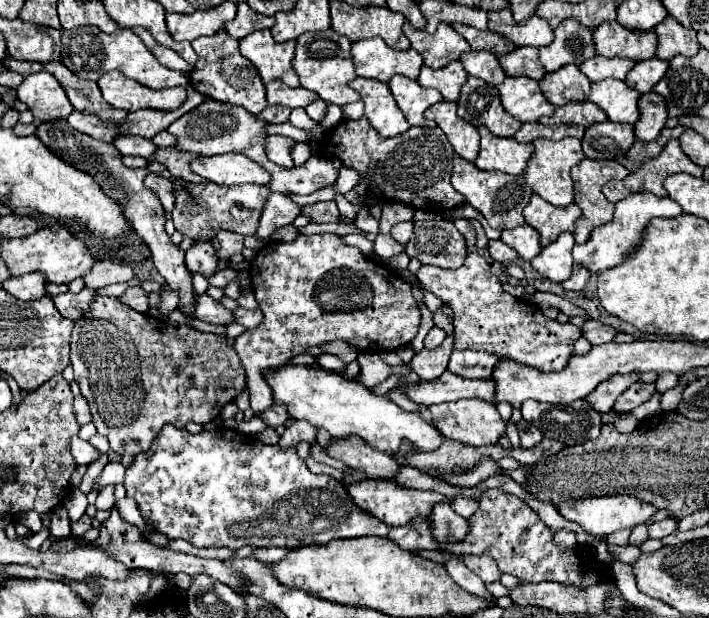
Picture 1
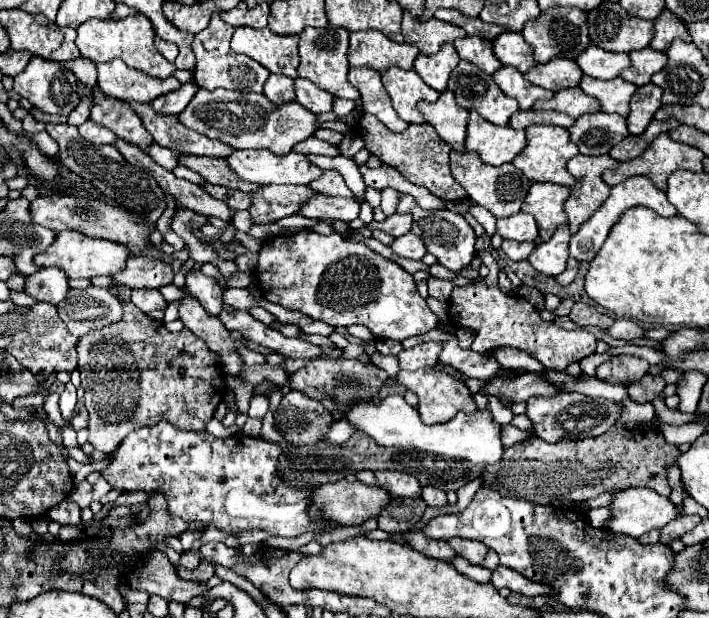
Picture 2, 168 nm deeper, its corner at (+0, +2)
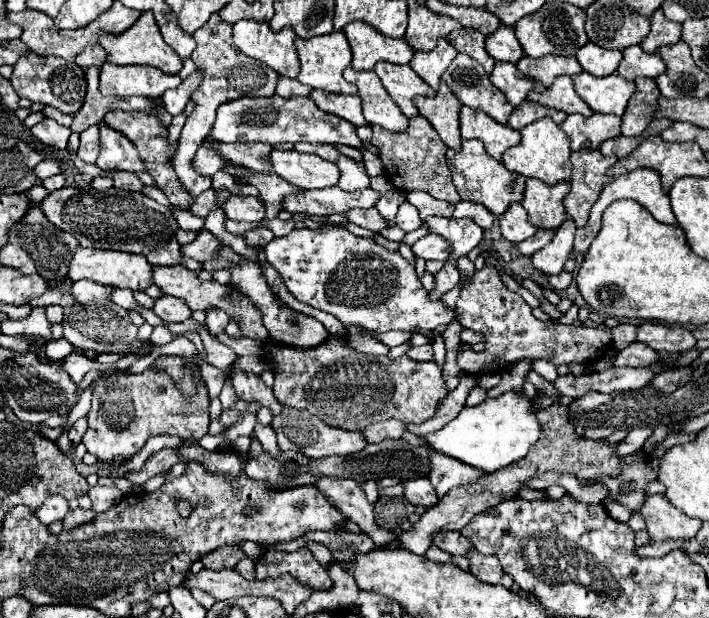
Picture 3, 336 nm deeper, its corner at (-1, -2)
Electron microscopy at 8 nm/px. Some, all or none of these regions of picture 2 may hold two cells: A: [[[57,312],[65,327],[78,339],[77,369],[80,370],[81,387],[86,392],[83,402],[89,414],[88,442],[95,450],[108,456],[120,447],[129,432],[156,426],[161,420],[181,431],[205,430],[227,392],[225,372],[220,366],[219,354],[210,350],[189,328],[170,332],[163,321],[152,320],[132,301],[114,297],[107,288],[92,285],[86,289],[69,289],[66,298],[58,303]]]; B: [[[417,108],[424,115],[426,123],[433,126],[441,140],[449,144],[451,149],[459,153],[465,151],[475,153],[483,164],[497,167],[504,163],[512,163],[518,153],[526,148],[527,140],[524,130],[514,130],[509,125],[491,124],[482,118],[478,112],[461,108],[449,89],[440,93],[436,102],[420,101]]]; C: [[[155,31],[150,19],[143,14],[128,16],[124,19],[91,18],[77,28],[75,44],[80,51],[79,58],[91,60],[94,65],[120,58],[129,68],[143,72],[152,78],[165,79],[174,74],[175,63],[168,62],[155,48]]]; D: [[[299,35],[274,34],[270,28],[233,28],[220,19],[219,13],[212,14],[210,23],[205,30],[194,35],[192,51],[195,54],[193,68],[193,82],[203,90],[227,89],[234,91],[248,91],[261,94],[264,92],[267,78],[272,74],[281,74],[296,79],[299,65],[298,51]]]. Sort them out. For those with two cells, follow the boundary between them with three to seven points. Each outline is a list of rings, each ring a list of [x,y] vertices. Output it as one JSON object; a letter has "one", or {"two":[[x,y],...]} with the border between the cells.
{"A":{"two":[[119,298],[119,303],[122,306],[122,315],[107,326],[87,331],[78,339]]},"B":{"two":[[469,111],[464,145],[465,150]]},"C":"one","D":{"two":[[235,29],[230,38],[230,47],[234,51],[251,57],[271,72]]}}

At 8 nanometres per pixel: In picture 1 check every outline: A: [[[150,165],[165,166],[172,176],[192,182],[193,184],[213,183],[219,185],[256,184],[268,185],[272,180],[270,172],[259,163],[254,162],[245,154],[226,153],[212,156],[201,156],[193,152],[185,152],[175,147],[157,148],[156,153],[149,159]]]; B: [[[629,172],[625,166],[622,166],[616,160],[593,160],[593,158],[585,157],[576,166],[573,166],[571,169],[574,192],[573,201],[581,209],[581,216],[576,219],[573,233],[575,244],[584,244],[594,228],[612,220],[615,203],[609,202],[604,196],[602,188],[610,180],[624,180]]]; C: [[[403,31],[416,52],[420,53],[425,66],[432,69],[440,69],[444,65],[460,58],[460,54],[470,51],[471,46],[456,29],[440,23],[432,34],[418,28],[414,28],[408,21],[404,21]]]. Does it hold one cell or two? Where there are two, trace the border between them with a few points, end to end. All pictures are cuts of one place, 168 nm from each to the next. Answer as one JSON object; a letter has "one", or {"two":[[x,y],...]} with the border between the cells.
{"A":{"two":[[201,156],[189,165],[194,172],[206,181]]},"B":"one","C":"one"}

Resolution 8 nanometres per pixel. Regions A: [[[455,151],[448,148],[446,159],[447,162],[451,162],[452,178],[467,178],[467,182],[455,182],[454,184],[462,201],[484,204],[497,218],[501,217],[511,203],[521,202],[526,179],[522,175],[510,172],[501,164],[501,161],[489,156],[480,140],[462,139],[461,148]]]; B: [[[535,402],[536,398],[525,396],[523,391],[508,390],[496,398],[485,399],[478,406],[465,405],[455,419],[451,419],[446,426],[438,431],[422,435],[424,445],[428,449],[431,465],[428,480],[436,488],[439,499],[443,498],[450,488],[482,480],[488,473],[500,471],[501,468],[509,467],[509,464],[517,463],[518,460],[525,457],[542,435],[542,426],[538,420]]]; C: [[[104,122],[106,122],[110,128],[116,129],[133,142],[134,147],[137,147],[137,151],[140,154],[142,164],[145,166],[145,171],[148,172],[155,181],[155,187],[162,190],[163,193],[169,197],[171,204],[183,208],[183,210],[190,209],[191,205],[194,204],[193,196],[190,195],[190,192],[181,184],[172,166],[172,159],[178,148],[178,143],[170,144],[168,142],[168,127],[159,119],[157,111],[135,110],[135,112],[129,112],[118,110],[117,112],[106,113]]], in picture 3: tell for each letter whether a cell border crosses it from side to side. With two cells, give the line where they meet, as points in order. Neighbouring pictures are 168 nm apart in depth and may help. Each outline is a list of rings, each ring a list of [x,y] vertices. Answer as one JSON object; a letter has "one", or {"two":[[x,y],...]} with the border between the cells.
{"A":"one","B":{"two":[[426,445],[428,444],[436,451],[450,455],[470,466],[478,467],[487,473]]},"C":"one"}

